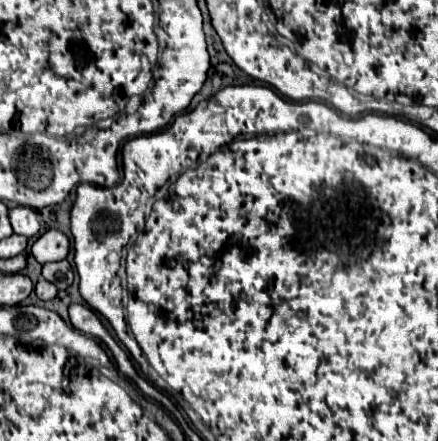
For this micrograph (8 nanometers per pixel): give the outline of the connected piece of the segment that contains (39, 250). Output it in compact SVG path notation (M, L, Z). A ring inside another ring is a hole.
M47 230L31 248L37 262L59 262L69 254L69 238L61 230Z

